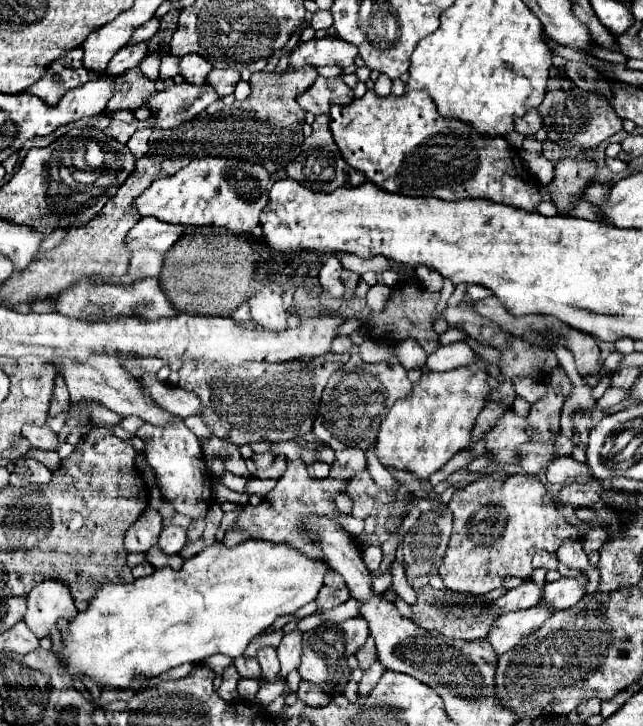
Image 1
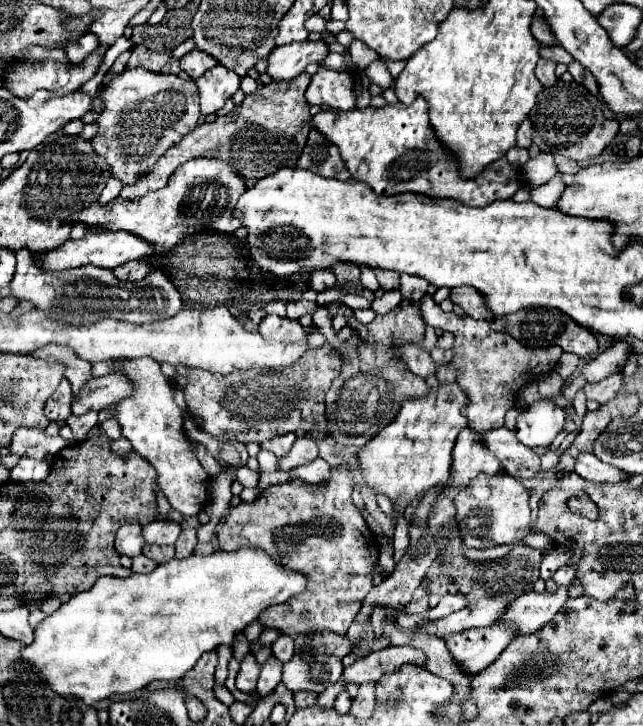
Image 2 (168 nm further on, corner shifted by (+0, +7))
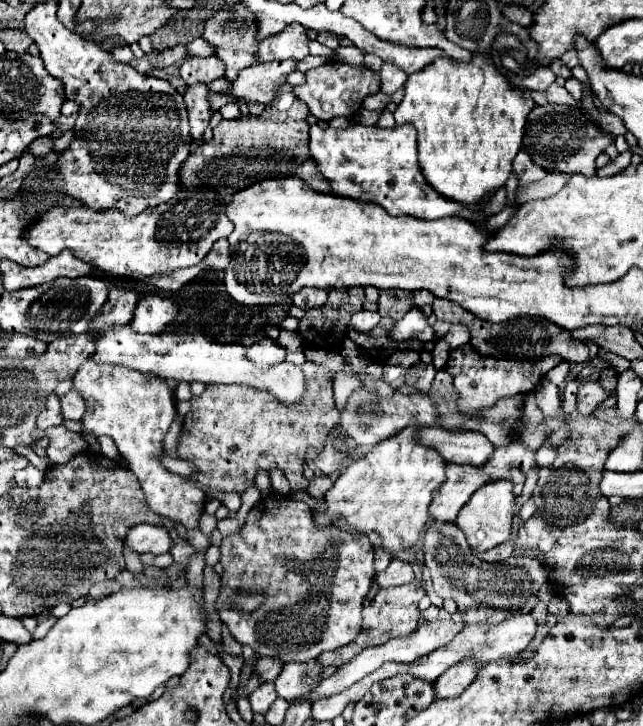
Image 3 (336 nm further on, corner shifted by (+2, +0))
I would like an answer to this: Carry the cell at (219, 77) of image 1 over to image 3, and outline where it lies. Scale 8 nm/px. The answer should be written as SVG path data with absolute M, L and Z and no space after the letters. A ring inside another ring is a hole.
M195 83L191 87L187 87L185 91L185 103L189 109L189 121L191 121L191 137L193 139L201 139L205 127L209 125L209 119L213 115L211 111L211 103L209 103L209 85L205 83Z

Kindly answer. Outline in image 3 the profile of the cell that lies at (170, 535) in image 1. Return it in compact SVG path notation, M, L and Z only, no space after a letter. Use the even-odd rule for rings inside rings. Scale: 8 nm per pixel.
M137 525L127 533L125 543L137 553L167 553L171 549L171 535L165 527Z

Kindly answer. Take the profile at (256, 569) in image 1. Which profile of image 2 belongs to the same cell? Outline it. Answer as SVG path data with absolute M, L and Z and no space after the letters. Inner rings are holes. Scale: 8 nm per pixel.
M241 548L237 552L213 552L211 556L189 556L187 560L171 560L167 564L161 564L157 566L153 572L149 574L131 574L127 578L113 578L113 576L101 576L95 586L91 590L85 590L85 592L79 592L75 596L71 596L71 600L67 604L63 604L59 610L55 610L51 616L47 616L37 628L35 628L35 638L29 646L25 646L21 650L21 658L29 664L35 666L37 672L41 672L47 680L47 684L51 686L51 690L59 696L77 696L81 698L85 704L89 706L95 706L97 702L109 698L109 696L115 696L115 694L129 694L129 692L135 692L135 690L141 690L145 688L147 684L155 682L155 680L179 680L183 678L193 666L195 662L201 658L203 652L209 652L209 650L215 650L219 644L233 644L233 638L235 638L235 632L241 632L249 622L257 620L259 612L263 612L267 606L273 606L273 604L283 604L287 602L293 594L299 594L307 588L307 578L301 574L301 572L291 572L291 570L285 570L283 566L275 564L263 550L255 550L255 548Z

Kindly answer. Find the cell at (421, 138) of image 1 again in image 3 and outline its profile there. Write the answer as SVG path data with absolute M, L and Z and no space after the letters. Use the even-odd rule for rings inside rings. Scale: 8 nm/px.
M361 123L349 125L347 129L323 129L319 125L311 125L309 151L311 157L317 161L321 173L327 175L327 179L331 181L331 193L349 199L379 203L389 215L441 219L451 217L461 209L483 211L493 197L491 193L483 203L475 203L475 207L469 207L439 195L425 181L425 175L421 175L421 167L417 161L417 131L409 123L393 129L383 129L375 125L367 127Z

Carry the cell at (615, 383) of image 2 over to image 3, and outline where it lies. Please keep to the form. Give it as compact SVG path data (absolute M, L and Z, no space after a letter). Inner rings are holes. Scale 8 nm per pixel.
M587 381L579 385L577 393L577 407L583 415L591 415L603 401L609 397L609 393L601 387L599 381Z

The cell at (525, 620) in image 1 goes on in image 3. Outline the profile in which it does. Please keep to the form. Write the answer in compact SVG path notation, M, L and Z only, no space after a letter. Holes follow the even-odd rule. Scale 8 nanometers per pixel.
M465 659L459 661L457 665L449 667L437 681L435 681L435 695L437 699L447 699L447 697L457 697L461 695L477 677L477 667L479 663L475 659Z

